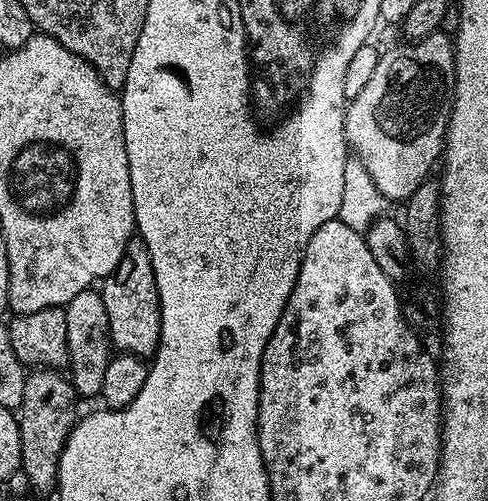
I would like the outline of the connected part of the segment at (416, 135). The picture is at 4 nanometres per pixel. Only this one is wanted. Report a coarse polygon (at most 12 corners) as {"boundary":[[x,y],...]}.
{"boundary":[[454,44],[379,53],[346,144],[391,203],[441,159]]}

